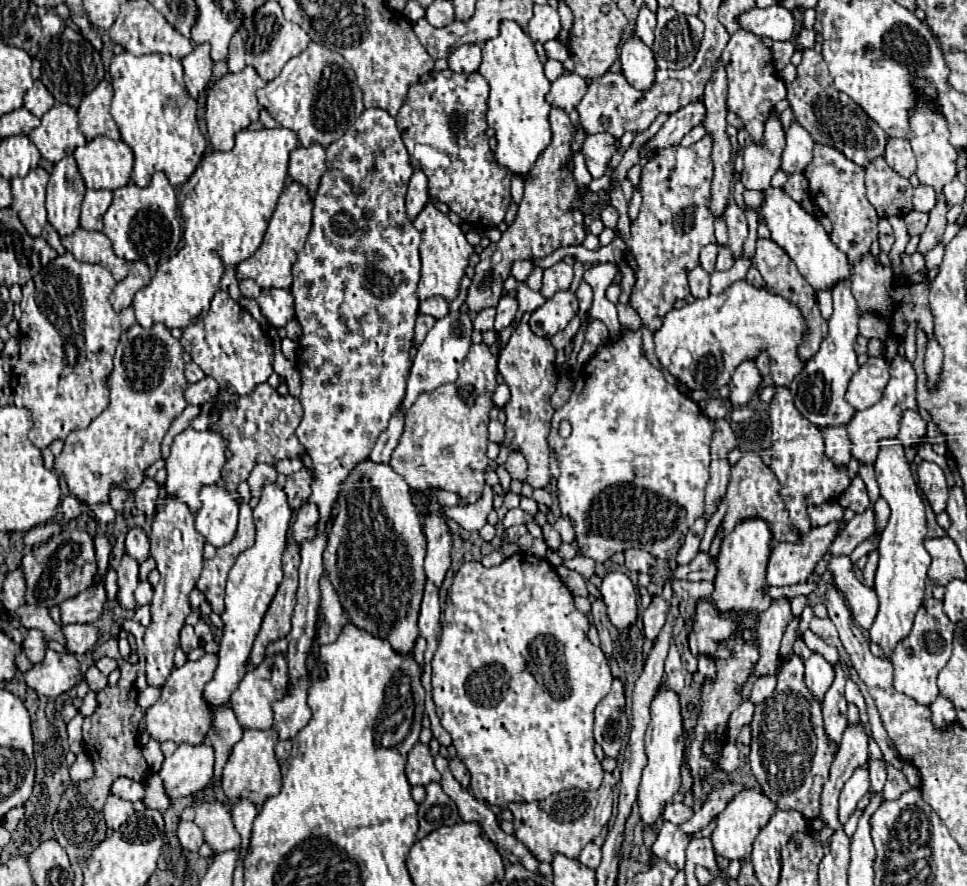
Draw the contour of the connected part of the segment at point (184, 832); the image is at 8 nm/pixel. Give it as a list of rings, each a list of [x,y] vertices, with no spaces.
[[[180,822],[178,824],[178,832],[176,832],[182,848],[190,850],[190,852],[198,852],[198,848],[204,844],[204,838],[202,838],[202,830],[194,824],[194,822]]]

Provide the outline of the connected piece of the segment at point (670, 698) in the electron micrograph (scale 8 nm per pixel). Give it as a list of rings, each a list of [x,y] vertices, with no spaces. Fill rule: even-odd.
[[[662,688],[652,700],[652,720],[646,734],[646,754],[648,764],[642,772],[640,780],[640,792],[638,792],[638,806],[640,806],[640,818],[646,826],[652,826],[658,816],[664,812],[666,802],[672,800],[672,796],[680,788],[680,768],[684,762],[684,730],[682,730],[682,716],[680,716],[680,702],[678,694]]]

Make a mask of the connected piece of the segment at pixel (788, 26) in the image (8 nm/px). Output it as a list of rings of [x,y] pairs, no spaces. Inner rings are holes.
[[[752,8],[740,16],[740,26],[754,32],[756,36],[768,36],[772,40],[794,40],[796,20],[788,8]]]

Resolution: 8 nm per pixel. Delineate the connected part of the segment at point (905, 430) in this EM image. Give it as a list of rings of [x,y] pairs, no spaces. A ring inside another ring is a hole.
[[[906,410],[900,420],[898,440],[904,444],[904,448],[910,448],[922,444],[924,436],[926,436],[926,420],[916,410]]]

